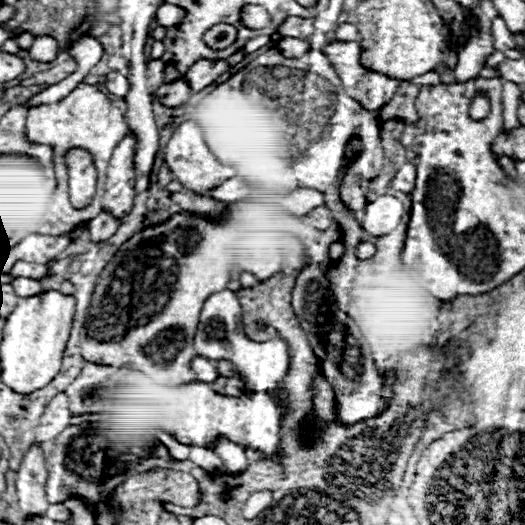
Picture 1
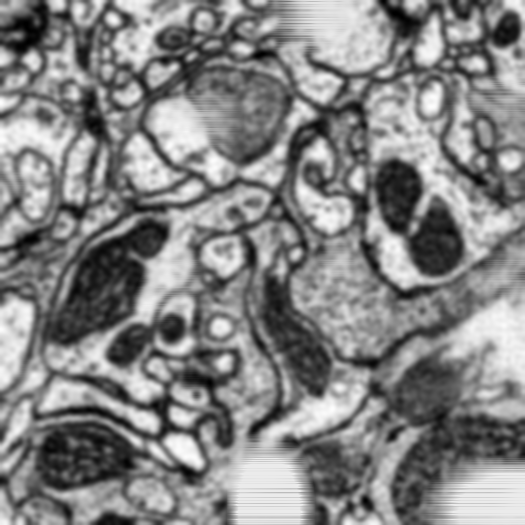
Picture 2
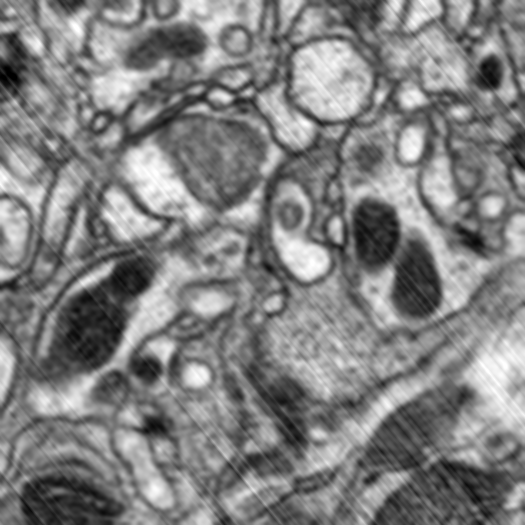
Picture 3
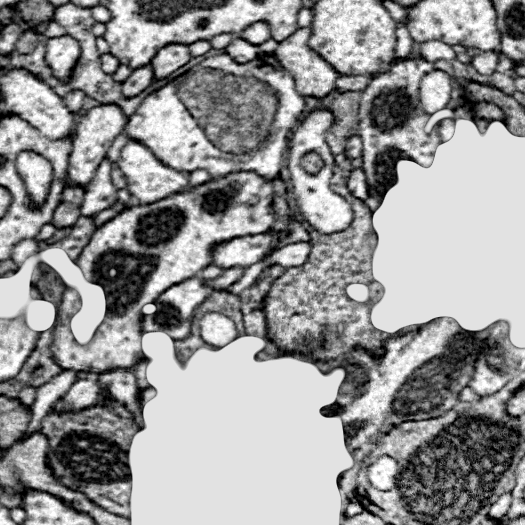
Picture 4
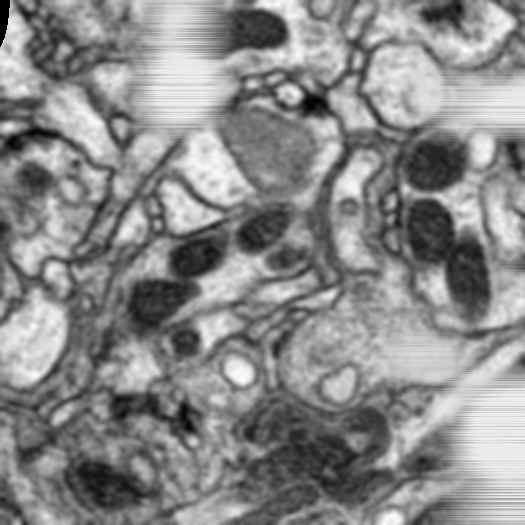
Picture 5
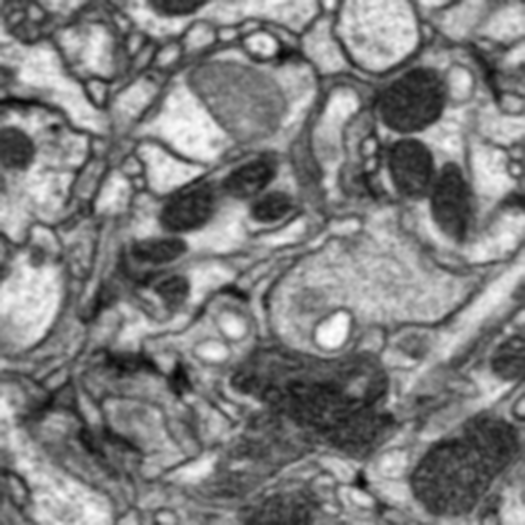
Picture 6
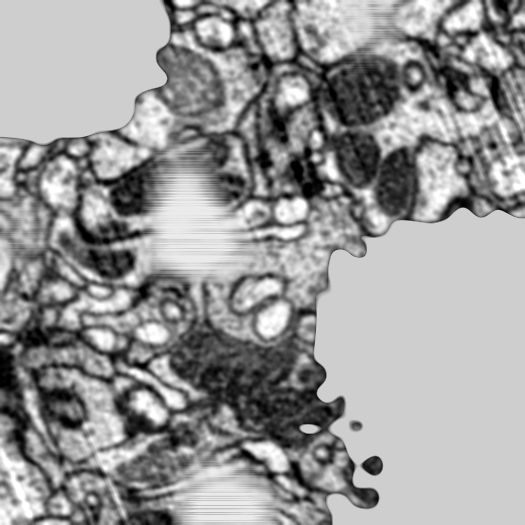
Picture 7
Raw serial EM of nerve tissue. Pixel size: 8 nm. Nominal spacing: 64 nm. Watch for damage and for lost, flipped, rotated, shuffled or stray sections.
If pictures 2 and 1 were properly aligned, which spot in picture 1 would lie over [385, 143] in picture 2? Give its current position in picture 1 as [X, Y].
[432, 146]

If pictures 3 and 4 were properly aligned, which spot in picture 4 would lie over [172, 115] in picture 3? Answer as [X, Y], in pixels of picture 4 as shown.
[193, 68]

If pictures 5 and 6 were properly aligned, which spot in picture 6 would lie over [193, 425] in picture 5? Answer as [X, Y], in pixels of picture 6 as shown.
[190, 381]

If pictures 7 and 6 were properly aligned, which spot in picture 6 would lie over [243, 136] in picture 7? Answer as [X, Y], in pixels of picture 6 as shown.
[294, 149]

